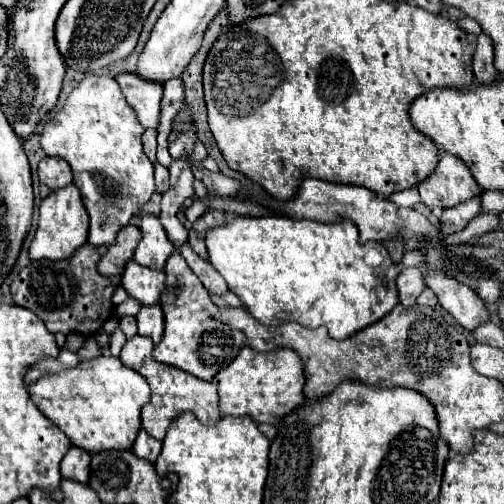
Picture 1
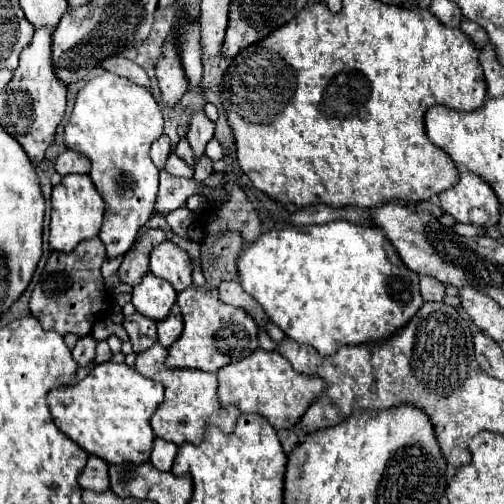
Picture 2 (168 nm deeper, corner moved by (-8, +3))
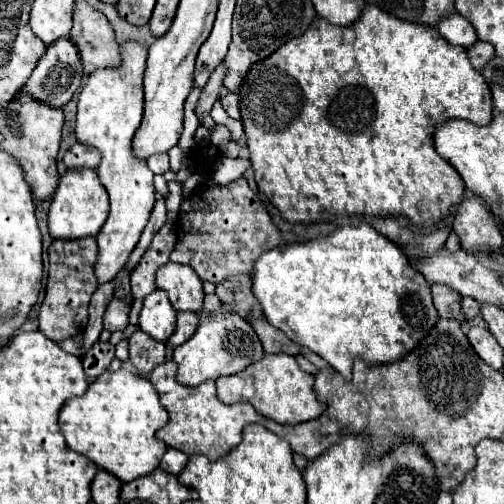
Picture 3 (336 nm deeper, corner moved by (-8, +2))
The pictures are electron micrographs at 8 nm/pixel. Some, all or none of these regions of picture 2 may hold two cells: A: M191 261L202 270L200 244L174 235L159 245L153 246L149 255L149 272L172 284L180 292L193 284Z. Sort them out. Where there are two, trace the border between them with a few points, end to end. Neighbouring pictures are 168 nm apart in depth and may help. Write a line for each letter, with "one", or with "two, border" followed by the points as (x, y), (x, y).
A: two, border (170, 240), (182, 248), (191, 260)

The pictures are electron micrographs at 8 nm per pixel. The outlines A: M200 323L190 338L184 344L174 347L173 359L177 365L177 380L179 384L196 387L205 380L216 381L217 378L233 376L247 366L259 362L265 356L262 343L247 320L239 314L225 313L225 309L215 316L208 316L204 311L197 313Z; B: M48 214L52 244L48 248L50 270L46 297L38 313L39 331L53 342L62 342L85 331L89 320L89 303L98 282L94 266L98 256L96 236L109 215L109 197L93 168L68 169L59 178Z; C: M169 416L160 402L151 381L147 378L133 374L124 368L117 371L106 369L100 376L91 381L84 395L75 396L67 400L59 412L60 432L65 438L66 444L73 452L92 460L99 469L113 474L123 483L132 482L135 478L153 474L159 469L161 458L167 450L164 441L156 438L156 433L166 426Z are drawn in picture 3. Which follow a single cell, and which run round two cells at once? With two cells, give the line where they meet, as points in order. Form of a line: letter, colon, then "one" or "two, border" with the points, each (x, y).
A: one
B: two, border (95, 237), (87, 235), (73, 239), (54, 239)
C: one

